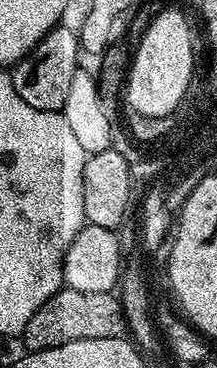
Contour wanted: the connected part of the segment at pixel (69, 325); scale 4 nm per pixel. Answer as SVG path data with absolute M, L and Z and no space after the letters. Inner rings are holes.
M59 290L37 312L33 312L29 324L25 324L21 341L28 351L52 350L61 344L73 344L73 340L105 340L121 338L127 334L127 321L123 305L114 293L77 292L76 290Z

